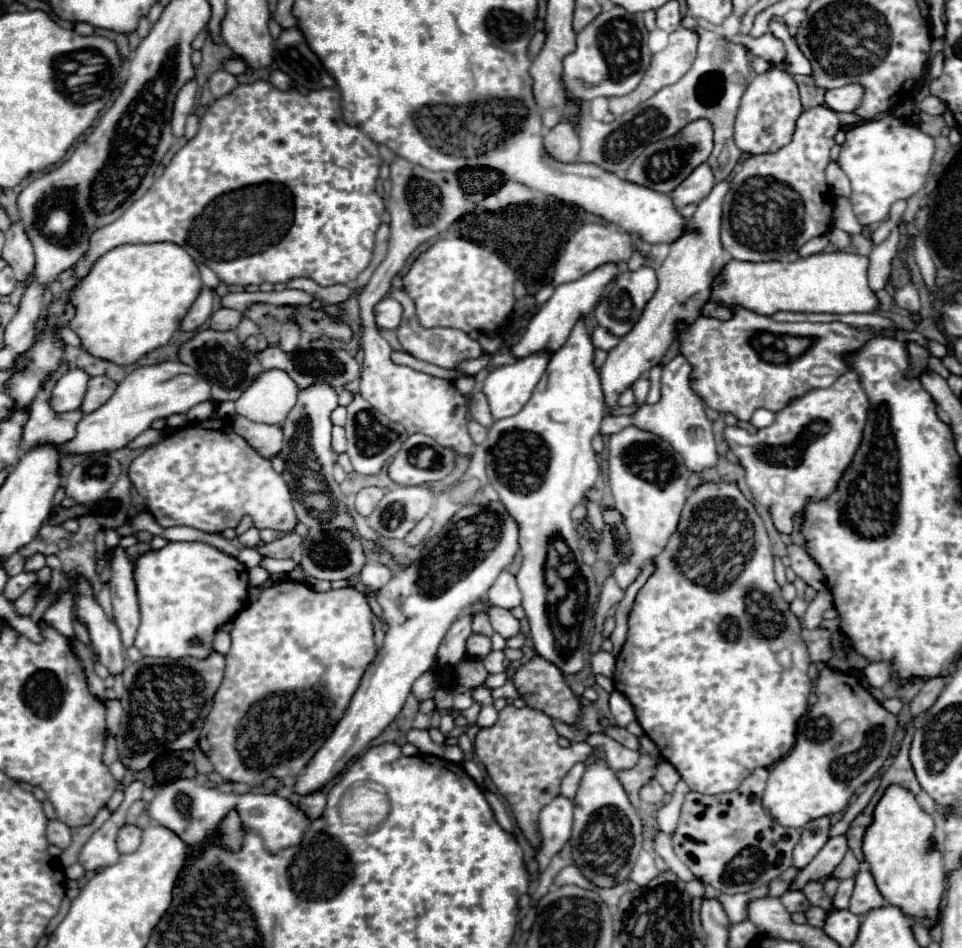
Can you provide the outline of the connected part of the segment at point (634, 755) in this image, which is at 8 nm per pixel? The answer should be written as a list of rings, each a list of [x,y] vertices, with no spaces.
[[[591,734],[587,742],[589,742],[591,746],[595,746],[595,748],[599,748],[599,750],[603,748],[605,760],[607,760],[609,768],[615,770],[615,772],[619,772],[619,770],[629,770],[629,768],[633,768],[633,766],[637,764],[637,760],[639,760],[639,752],[625,748],[623,744],[615,742],[613,738],[609,738],[609,736],[605,736],[605,734]]]

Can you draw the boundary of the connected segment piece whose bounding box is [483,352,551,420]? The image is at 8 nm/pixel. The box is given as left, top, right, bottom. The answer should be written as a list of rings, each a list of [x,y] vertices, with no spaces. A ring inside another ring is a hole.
[[[537,352],[515,364],[501,366],[487,376],[483,394],[487,396],[495,420],[515,416],[527,404],[549,358],[547,352]]]

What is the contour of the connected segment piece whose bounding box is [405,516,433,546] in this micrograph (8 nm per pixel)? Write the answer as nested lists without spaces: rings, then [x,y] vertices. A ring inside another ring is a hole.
[[[427,516],[425,520],[421,520],[409,534],[407,534],[407,538],[405,538],[405,542],[407,544],[411,544],[411,546],[417,546],[427,534],[429,534],[429,530],[431,530],[431,526],[433,526],[433,520]]]

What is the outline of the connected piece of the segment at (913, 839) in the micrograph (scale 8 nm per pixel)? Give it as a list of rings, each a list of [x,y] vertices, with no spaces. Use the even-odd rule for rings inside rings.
[[[891,784],[891,786],[887,786],[887,790],[883,792],[881,800],[877,802],[877,806],[873,810],[873,822],[867,826],[867,830],[863,834],[863,846],[861,846],[865,862],[869,862],[871,874],[875,878],[875,884],[877,884],[879,892],[883,894],[883,898],[889,904],[899,906],[905,914],[923,918],[929,922],[935,922],[937,910],[939,910],[939,900],[945,890],[945,874],[941,868],[941,854],[939,854],[937,846],[931,842],[933,834],[935,834],[935,822],[919,806],[917,798],[907,788],[903,788],[899,784]]]

